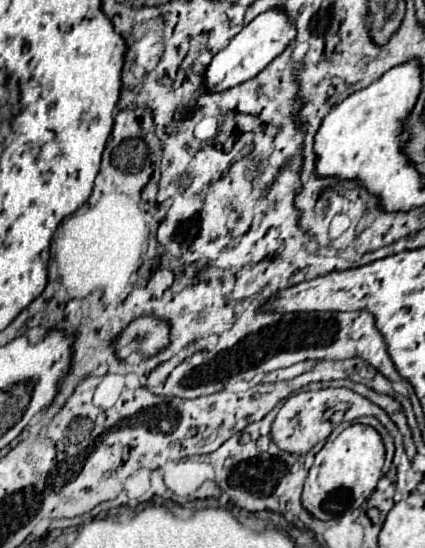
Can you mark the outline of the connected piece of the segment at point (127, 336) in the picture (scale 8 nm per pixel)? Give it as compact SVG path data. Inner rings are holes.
M140 317L132 321L116 341L116 355L126 359L132 351L140 351L144 357L156 355L168 345L168 325L152 317Z

